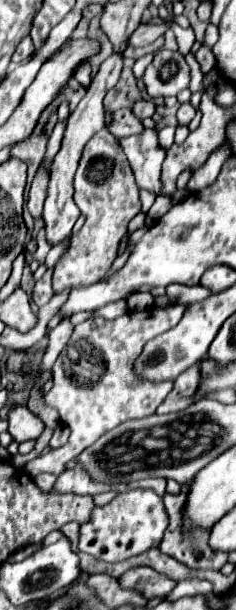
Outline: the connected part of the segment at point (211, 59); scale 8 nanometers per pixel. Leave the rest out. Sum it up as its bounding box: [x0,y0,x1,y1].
[194,46,216,74]

